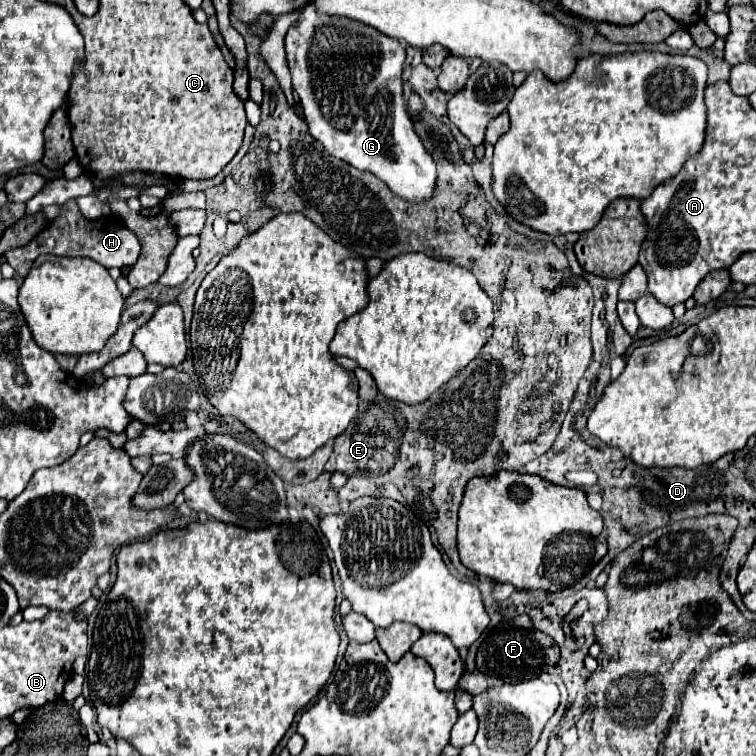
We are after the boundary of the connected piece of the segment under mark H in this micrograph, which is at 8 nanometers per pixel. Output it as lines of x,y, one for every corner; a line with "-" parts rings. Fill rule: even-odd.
70,199
68,203
64,203
64,213
60,217
56,217
42,233
38,233
28,245
18,247
18,249
10,249
4,259
16,269
16,273
20,277
24,277
28,273
28,269
32,267
34,259
38,255
44,253
52,253
52,255
66,255
66,257
88,257
100,265
104,265
106,269
110,267
130,267
136,263
138,255
140,255
140,241
136,239
136,235
116,217
104,217
104,219
84,219
82,213
78,211
76,203

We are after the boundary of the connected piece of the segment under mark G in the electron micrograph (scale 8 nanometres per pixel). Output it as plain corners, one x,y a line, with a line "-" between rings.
308,5
286,33
292,89
300,97
310,133
324,149
358,171
368,171
410,205
432,199
436,163
416,135
402,103
406,51
400,41
358,21
318,15

